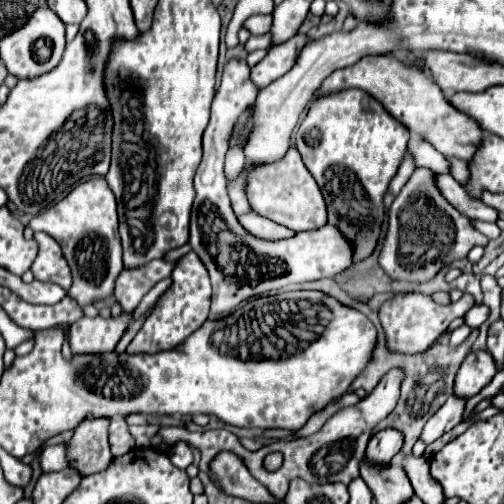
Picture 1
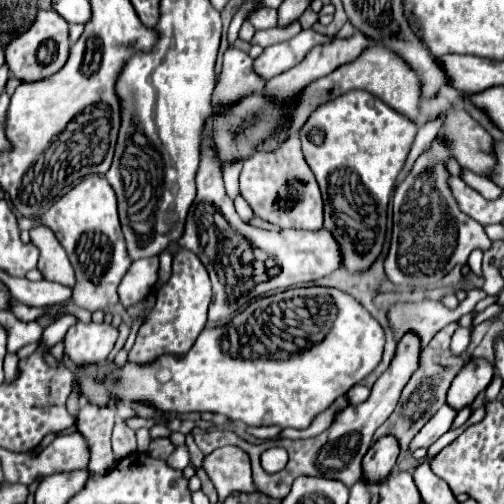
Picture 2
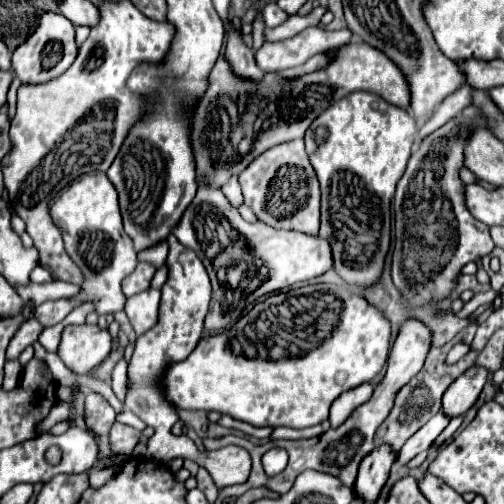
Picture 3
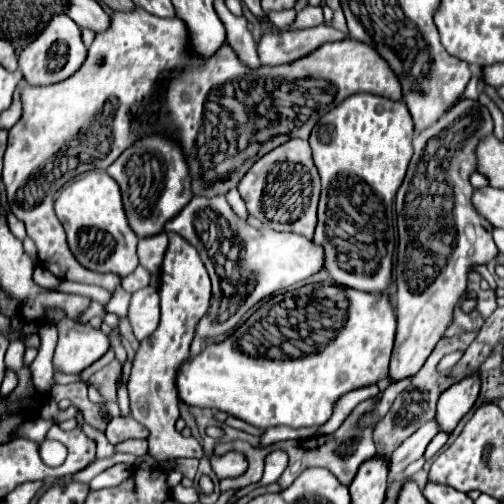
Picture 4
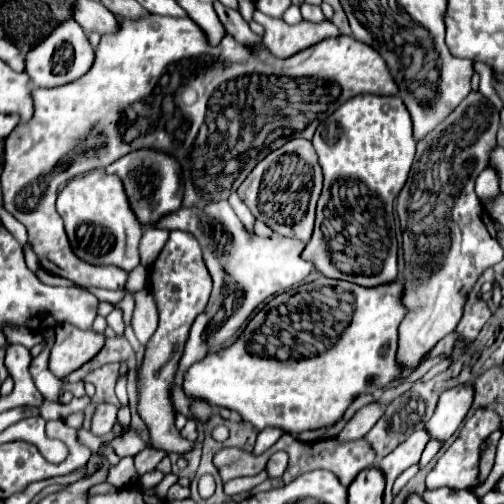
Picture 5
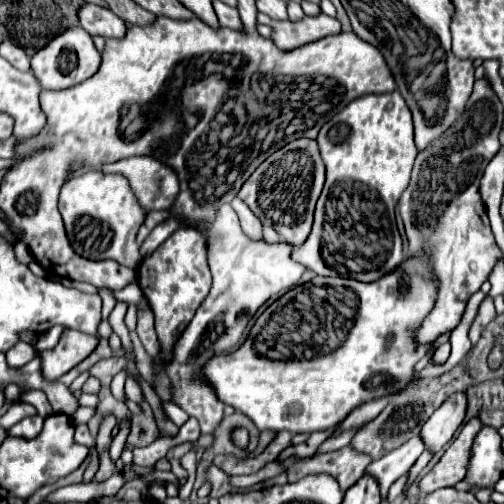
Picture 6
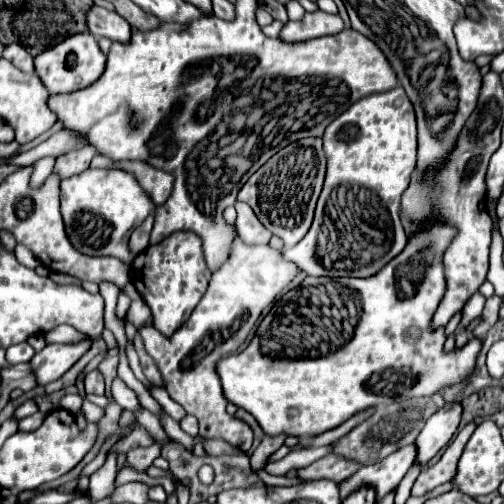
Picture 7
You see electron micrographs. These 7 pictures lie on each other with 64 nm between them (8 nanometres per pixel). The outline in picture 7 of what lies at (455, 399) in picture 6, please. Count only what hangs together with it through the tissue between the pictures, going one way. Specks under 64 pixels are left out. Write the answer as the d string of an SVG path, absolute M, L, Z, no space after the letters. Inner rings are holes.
M448 404L430 416L428 424L416 438L416 462L420 466L426 466L440 452L440 448L452 440L460 424L460 412L460 404Z

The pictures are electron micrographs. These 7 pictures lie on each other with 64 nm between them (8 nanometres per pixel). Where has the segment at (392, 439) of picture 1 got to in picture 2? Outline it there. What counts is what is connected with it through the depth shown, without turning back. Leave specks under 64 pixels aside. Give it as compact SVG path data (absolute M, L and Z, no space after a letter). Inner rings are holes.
M384 436L380 442L374 442L372 448L366 452L362 460L362 470L364 470L364 480L366 484L380 484L384 478L388 478L392 466L396 464L396 458L400 454L400 448L396 440Z

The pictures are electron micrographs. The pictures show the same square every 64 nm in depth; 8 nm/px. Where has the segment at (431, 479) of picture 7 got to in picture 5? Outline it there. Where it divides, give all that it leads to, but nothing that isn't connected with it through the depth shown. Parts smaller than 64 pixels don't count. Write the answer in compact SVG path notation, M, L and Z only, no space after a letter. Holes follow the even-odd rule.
M478 410L470 420L466 420L460 434L458 434L458 438L438 458L436 466L426 476L426 488L434 490L434 488L448 486L448 488L454 488L454 490L462 490L462 488L476 486L478 484L478 450L480 450L480 444L494 430L498 430L498 426L500 426L500 418L494 412L488 412L488 410Z

